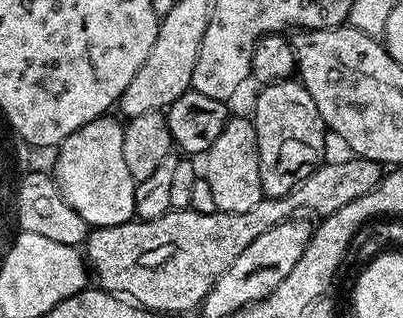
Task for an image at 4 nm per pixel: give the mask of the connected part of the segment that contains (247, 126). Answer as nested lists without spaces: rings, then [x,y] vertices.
[[[237,116],[227,120],[220,138],[216,138],[216,142],[212,142],[206,151],[204,177],[212,188],[217,211],[244,214],[244,210],[252,210],[252,206],[256,206],[256,202],[264,197],[260,186],[260,162],[254,125],[247,117],[245,120],[244,117]]]

